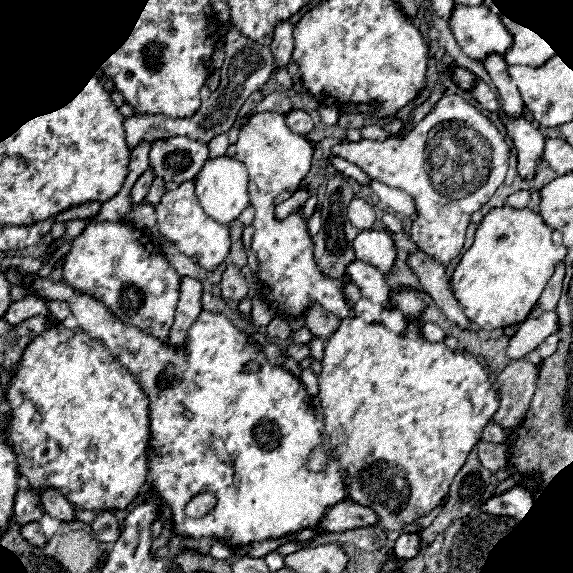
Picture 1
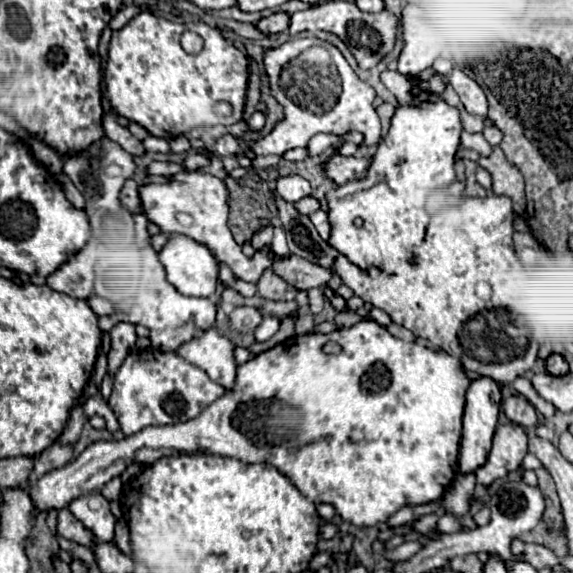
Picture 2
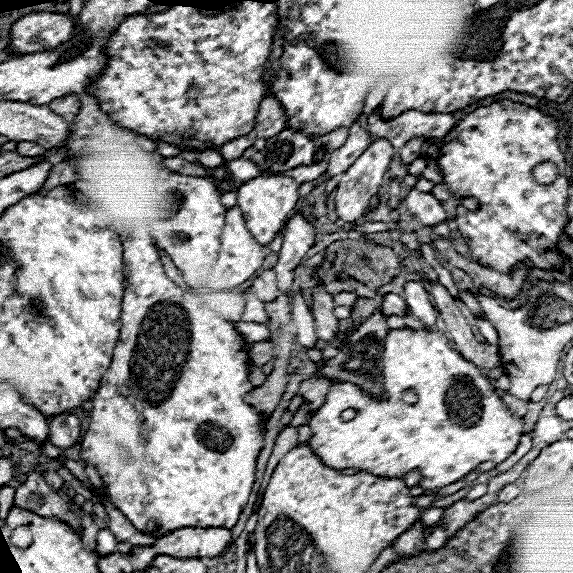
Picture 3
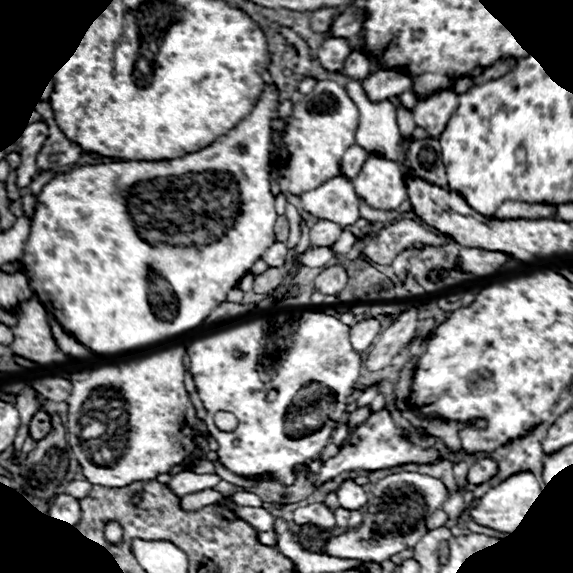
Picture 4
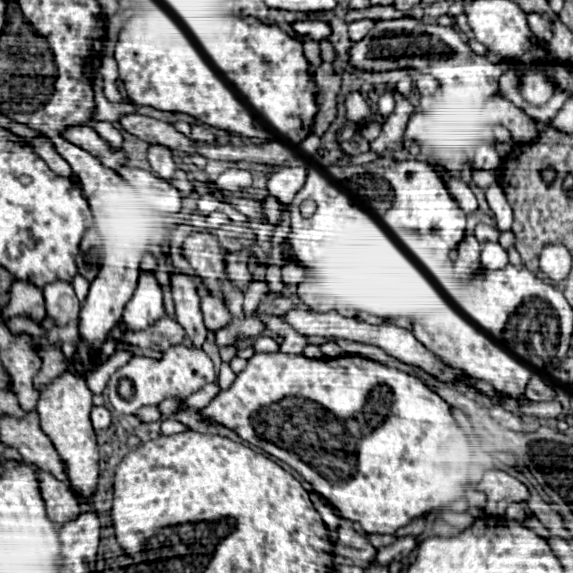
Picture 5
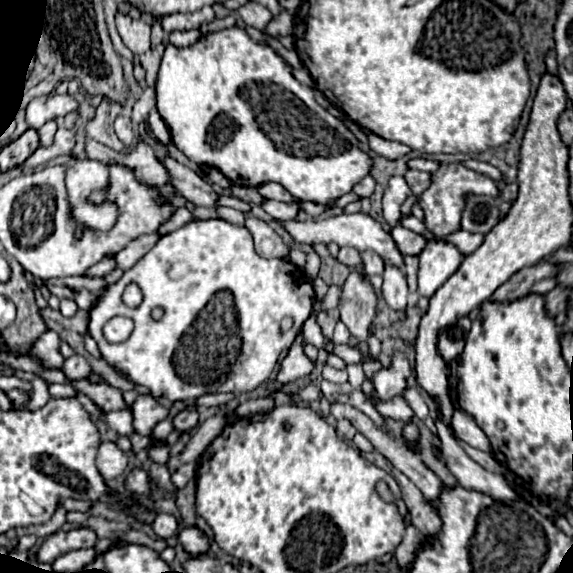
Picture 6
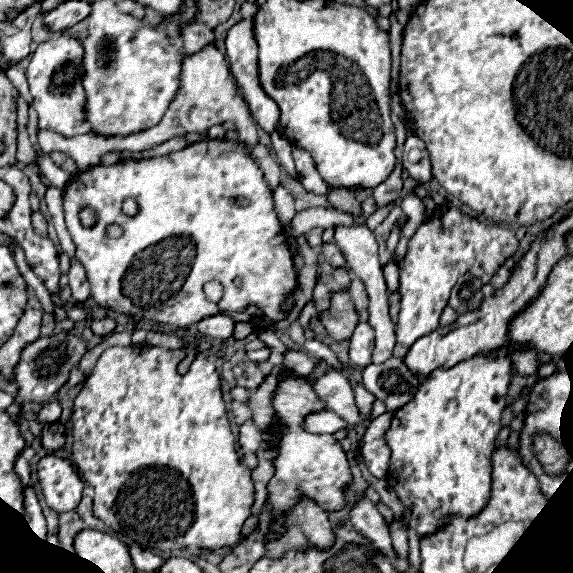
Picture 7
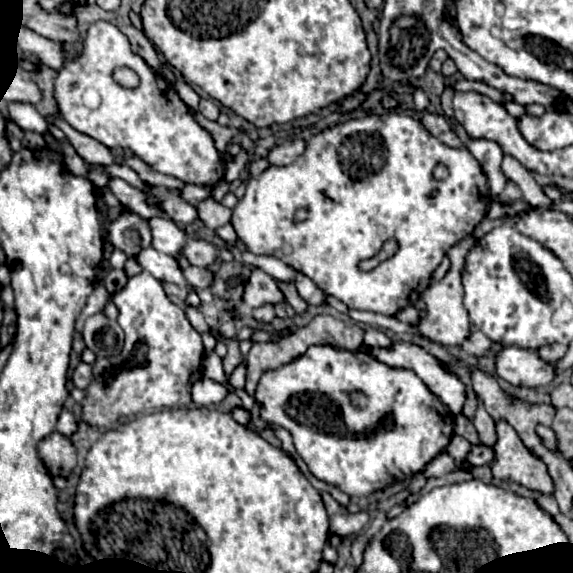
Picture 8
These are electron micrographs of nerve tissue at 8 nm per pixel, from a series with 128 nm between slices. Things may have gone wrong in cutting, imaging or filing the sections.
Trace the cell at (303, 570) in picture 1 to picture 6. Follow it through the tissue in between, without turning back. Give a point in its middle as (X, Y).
(137, 36)

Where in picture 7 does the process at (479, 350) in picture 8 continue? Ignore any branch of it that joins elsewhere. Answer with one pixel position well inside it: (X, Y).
(196, 35)

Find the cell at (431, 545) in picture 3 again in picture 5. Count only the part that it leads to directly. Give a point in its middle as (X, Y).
(498, 206)

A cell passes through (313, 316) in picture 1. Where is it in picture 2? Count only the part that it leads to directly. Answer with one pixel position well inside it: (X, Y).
(297, 272)

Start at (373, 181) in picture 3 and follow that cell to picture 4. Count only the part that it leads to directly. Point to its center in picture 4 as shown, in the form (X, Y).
(483, 263)

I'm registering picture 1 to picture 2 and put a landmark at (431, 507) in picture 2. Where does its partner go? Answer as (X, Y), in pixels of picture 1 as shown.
(221, 557)

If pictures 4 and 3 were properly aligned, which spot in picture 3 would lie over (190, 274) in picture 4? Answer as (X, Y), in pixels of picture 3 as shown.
(202, 403)

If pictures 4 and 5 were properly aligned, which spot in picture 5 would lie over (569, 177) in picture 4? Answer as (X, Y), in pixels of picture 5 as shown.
(1, 143)

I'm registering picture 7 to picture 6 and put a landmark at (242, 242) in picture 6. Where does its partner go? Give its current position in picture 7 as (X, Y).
(242, 191)

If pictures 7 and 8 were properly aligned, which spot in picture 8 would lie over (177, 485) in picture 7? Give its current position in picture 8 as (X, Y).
(210, 21)

